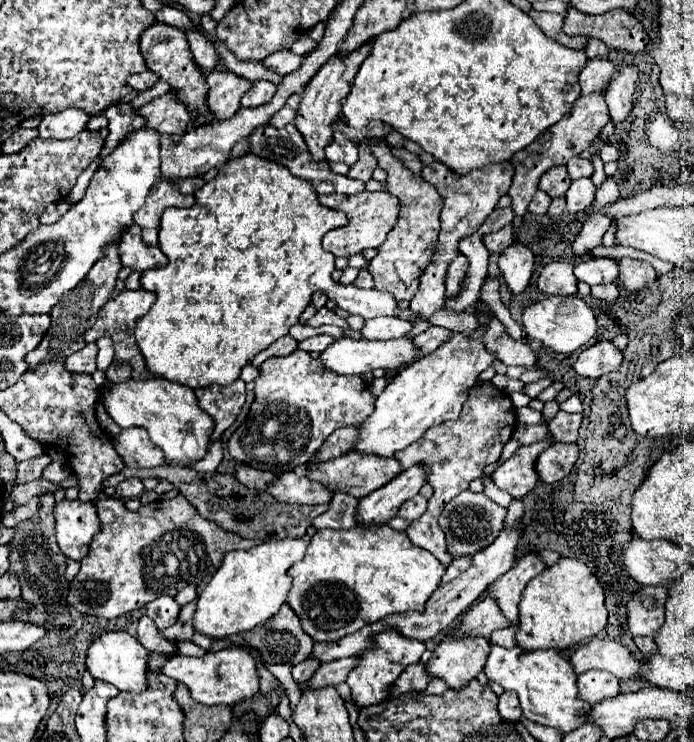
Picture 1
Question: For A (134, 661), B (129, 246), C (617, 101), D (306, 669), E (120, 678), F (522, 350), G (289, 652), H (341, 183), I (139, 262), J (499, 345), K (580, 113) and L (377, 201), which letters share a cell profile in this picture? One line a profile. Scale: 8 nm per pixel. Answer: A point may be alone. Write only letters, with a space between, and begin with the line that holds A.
A E
B I
C
D
F J
G
H
K
L

